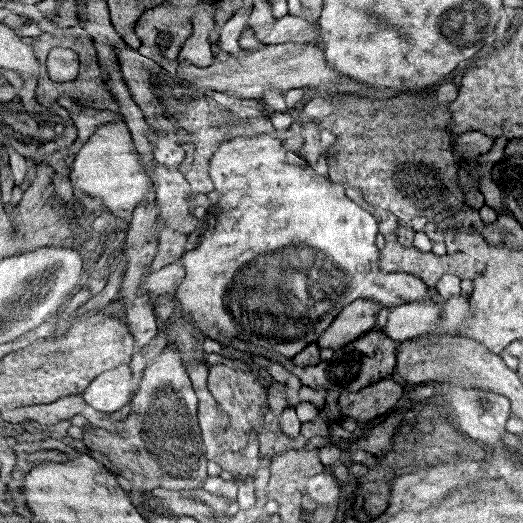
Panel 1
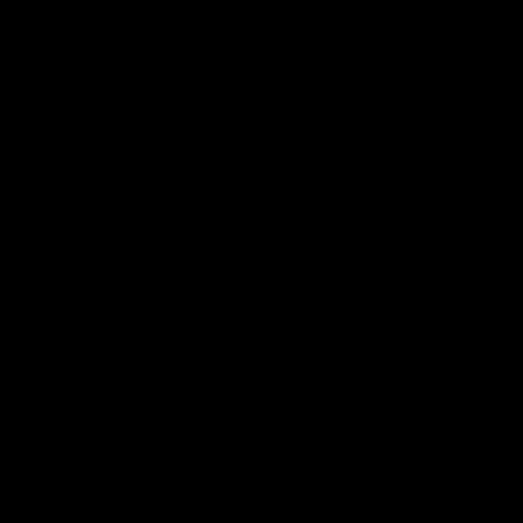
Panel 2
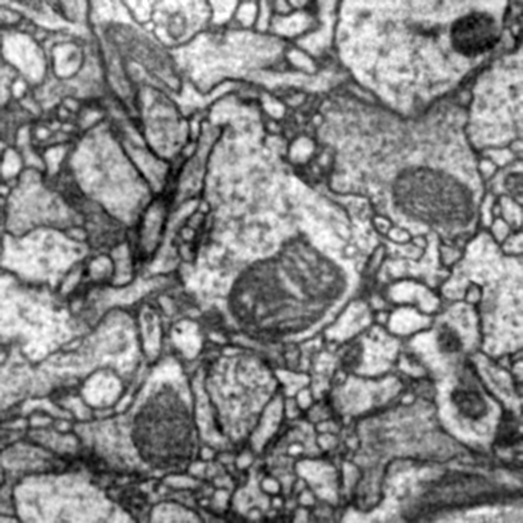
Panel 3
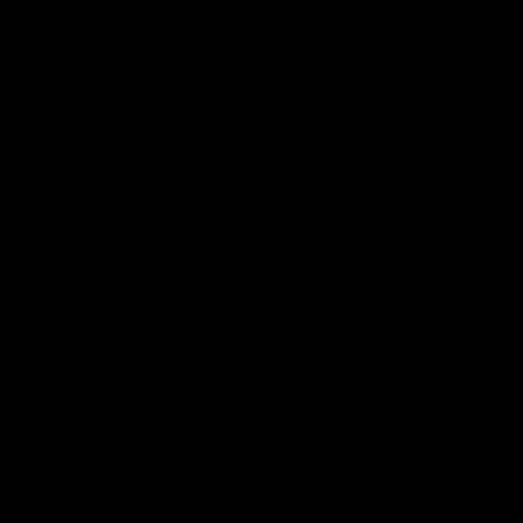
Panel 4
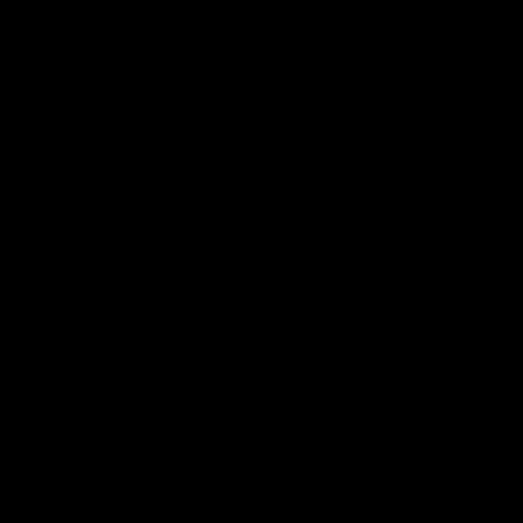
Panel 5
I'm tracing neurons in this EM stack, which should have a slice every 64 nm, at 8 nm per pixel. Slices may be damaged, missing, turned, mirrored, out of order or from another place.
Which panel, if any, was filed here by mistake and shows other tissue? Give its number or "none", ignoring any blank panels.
none

